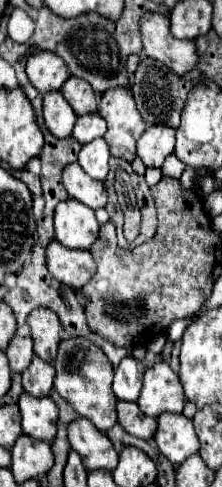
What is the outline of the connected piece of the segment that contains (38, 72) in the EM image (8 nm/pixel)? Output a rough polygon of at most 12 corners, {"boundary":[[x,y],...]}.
{"boundary":[[41,51],[27,59],[39,93],[61,89],[69,71],[61,57]]}

